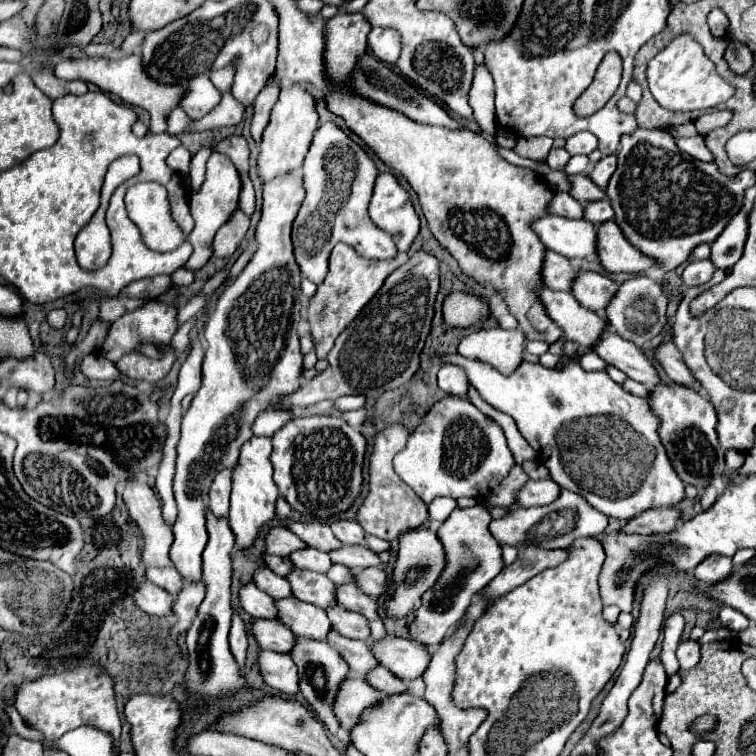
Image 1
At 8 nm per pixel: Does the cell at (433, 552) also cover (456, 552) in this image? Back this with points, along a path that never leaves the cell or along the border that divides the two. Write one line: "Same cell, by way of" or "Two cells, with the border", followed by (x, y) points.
Two cells, with the border (422, 599), (423, 595), (437, 583), (439, 577), (441, 577), (442, 570), (445, 570), (445, 548), (438, 538), (437, 531)

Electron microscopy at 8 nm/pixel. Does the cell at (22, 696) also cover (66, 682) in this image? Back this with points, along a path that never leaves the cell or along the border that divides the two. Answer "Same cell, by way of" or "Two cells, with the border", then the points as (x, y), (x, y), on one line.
Same cell, by way of (44, 688)

